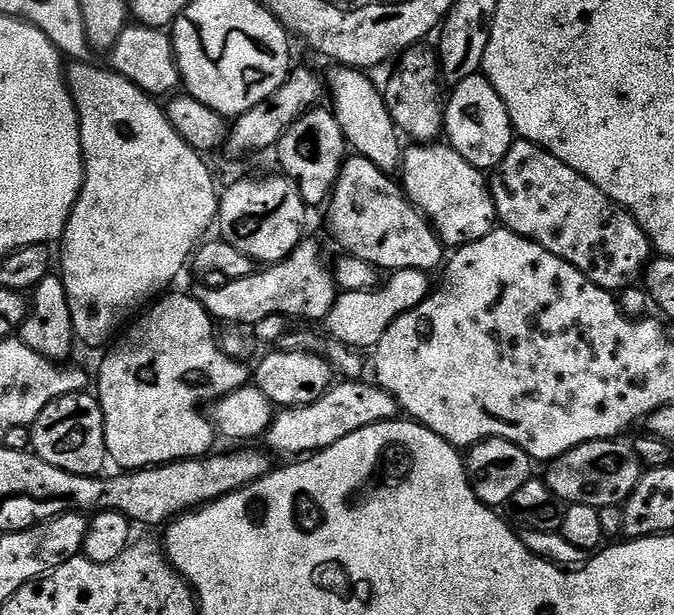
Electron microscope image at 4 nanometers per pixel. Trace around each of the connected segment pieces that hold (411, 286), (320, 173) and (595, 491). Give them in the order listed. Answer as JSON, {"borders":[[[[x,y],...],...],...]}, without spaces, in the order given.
{"borders":[[[[402,270],[401,272],[391,273],[387,277],[384,288],[377,286],[367,292],[345,292],[341,291],[336,297],[336,302],[332,307],[326,321],[328,336],[346,344],[350,348],[357,350],[375,349],[379,344],[382,334],[396,319],[404,312],[414,310],[429,292],[433,291],[434,284],[431,284],[429,273],[419,272],[418,270]]],[[[313,107],[293,122],[284,132],[278,145],[283,175],[300,187],[300,193],[309,209],[327,205],[332,187],[340,177],[340,170],[346,159],[344,135],[335,116],[327,107]]],[[[624,438],[591,440],[547,465],[546,479],[550,490],[568,504],[589,504],[595,508],[623,505],[638,486],[642,465],[635,447]]]]}

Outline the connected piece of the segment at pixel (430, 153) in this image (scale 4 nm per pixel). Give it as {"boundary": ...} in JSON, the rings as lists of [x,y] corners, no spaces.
{"boundary":[[[440,142],[412,146],[409,152],[407,149],[403,153],[403,172],[403,191],[409,201],[428,217],[445,245],[472,244],[490,235],[497,227],[496,203],[492,200],[485,173],[466,162],[452,147]]]}

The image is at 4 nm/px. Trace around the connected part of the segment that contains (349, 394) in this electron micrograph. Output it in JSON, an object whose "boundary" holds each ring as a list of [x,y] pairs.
{"boundary":[[[348,378],[343,382],[333,383],[328,392],[318,398],[318,402],[297,404],[294,408],[280,408],[273,415],[272,425],[266,433],[269,444],[267,447],[273,453],[289,452],[292,455],[289,457],[300,458],[334,446],[334,442],[342,442],[342,438],[346,438],[346,434],[354,434],[354,430],[397,419],[402,409],[396,399],[379,384],[363,384],[364,382],[360,378]]]}

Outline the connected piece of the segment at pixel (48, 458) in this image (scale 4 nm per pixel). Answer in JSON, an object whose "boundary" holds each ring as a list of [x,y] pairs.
{"boundary":[[[87,391],[70,392],[66,396],[60,396],[38,414],[38,418],[32,423],[33,446],[31,451],[41,456],[50,466],[58,466],[75,476],[100,476],[103,473],[104,463],[109,463],[108,442],[104,429],[104,411],[99,399],[95,395],[88,396]]]}

